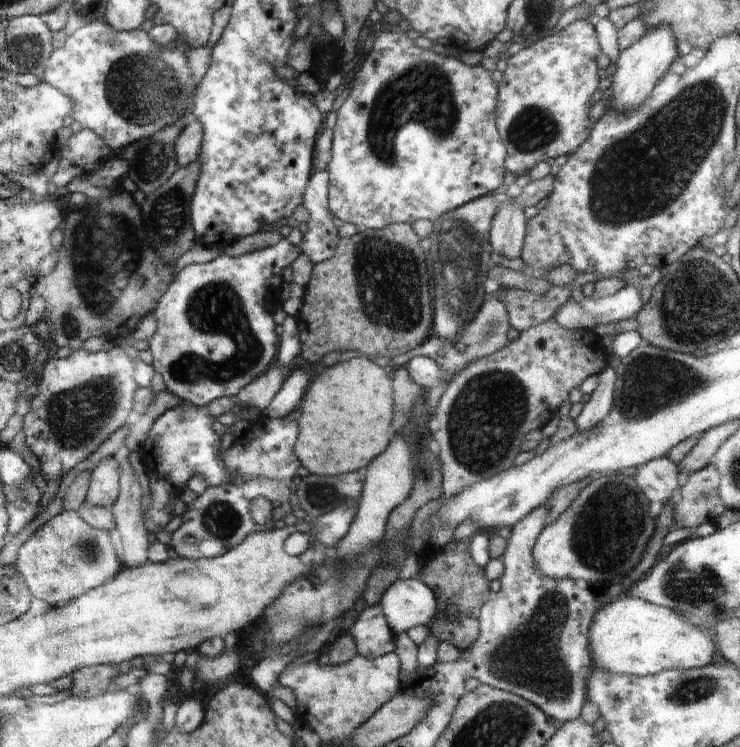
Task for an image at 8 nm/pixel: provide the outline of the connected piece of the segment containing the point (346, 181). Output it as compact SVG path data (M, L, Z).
M383 26L374 33L374 37L373 46L368 52L368 56L364 56L364 60L360 62L358 72L354 74L352 84L350 83L350 92L337 112L336 125L333 128L332 159L327 168L330 212L344 222L356 224L359 229L381 229L396 223L412 225L420 218L434 222L444 213L494 192L498 186L504 183L506 173L504 159L507 150L504 142L500 140L498 130L496 130L495 108L498 101L498 84L492 80L491 72L482 65L468 66L449 55L441 55L431 49L423 49L406 36L406 33L399 32L396 28L389 29Z

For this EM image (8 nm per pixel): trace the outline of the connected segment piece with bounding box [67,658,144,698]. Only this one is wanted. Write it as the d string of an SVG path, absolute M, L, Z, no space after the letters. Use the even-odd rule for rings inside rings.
M136 658L124 664L98 665L75 670L69 675L71 682L67 692L76 698L114 692L119 689L116 685L118 677L128 674L131 670L142 669L143 664L143 659Z

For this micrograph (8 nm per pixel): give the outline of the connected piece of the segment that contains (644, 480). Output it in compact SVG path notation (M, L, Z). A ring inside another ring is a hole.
M670 456L650 460L636 468L636 484L650 502L666 504L681 486L682 478Z

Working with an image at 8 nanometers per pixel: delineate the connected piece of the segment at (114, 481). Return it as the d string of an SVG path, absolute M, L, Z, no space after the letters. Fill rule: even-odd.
M115 457L99 462L91 471L86 504L93 507L110 508L119 493L120 465Z

